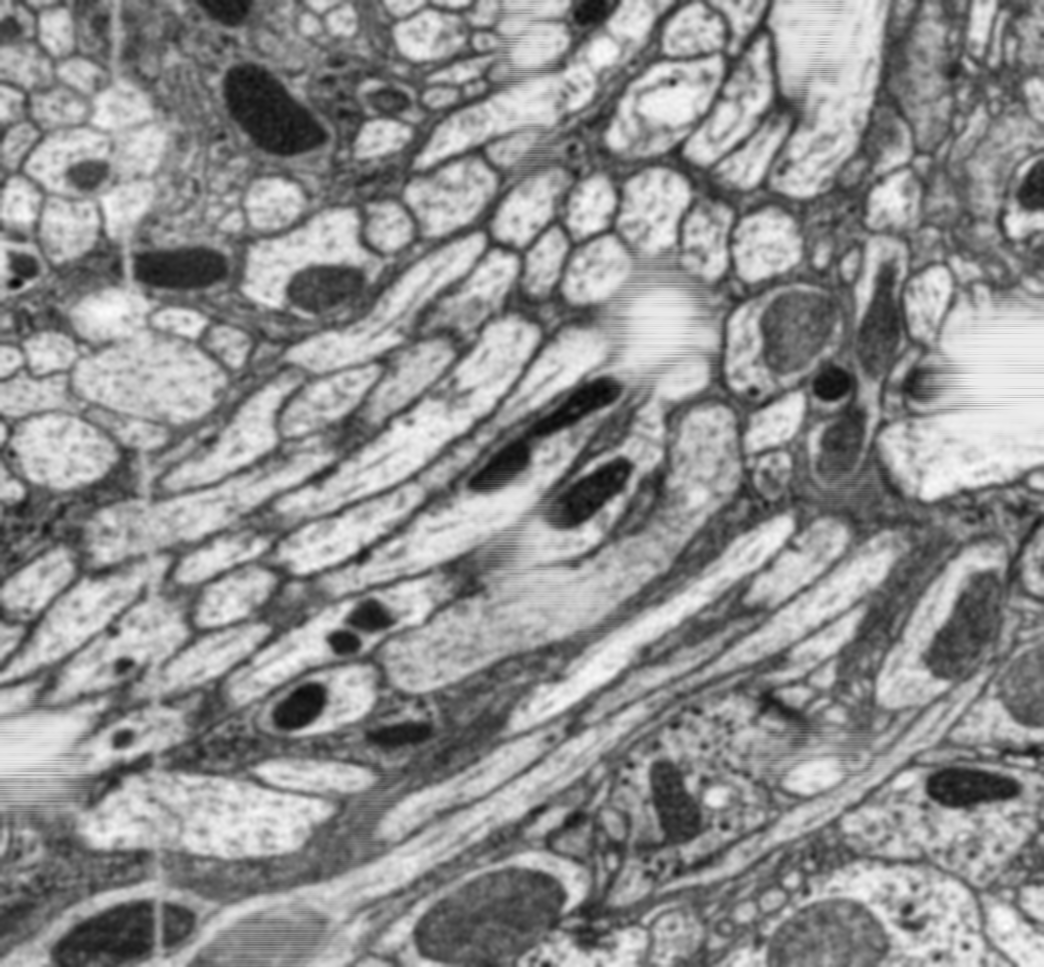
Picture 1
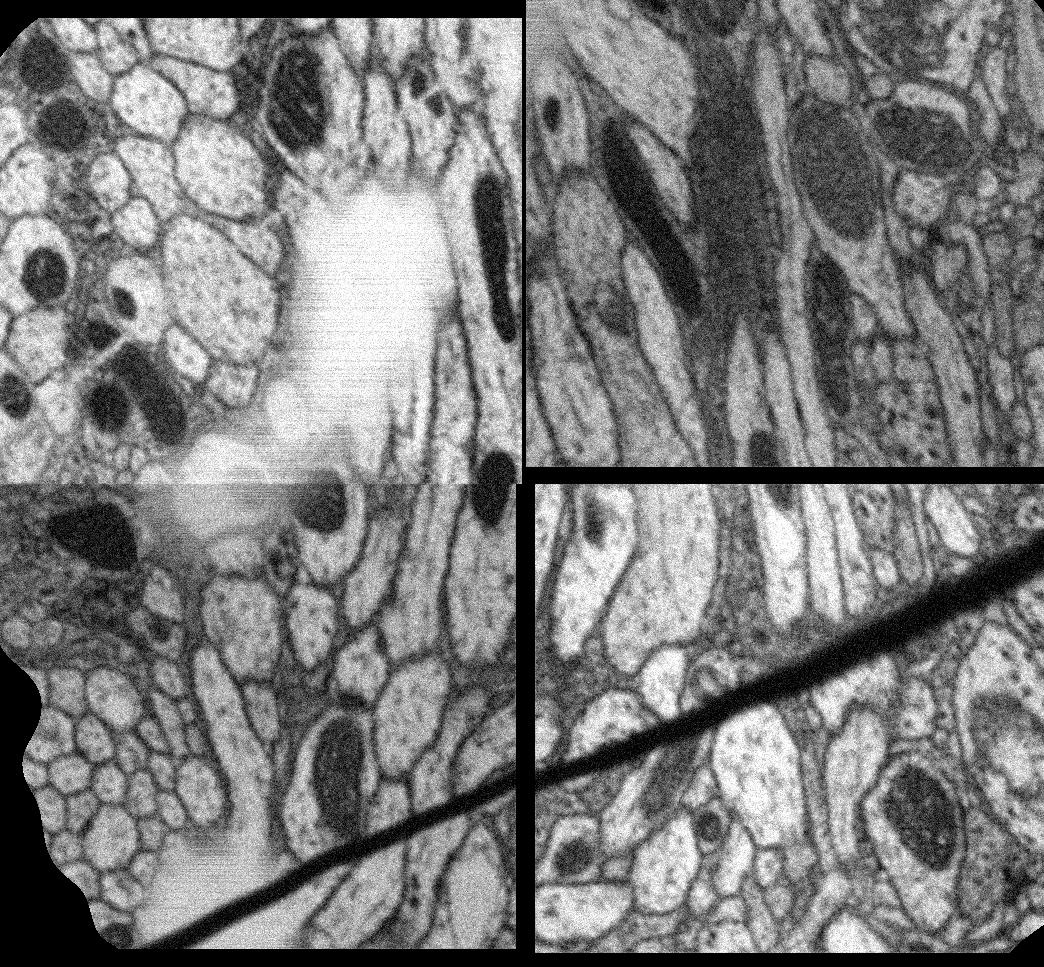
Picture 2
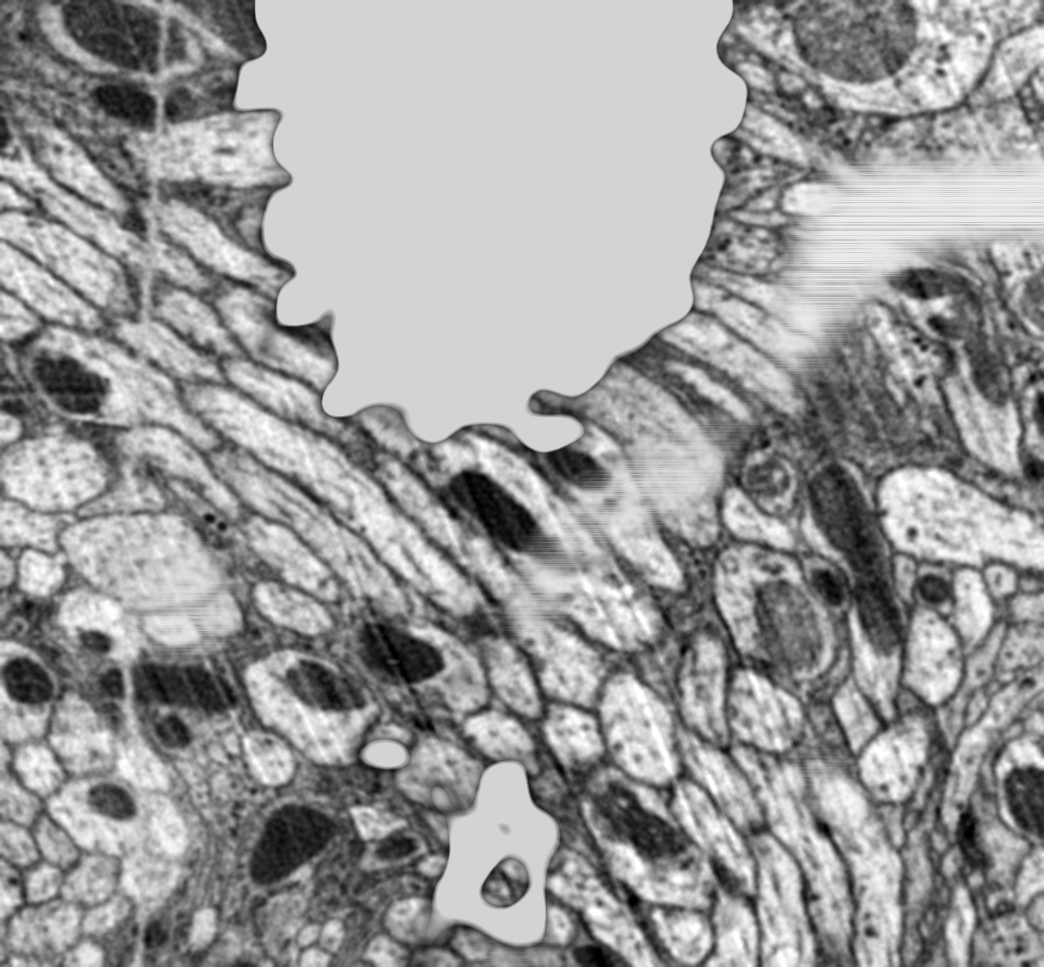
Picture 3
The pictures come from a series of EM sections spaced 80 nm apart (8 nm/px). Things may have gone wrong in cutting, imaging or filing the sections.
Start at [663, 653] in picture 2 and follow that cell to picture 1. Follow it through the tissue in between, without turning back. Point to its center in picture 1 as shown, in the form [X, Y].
[773, 427]

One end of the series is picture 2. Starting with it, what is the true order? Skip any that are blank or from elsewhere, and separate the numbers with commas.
2, 3, 1

